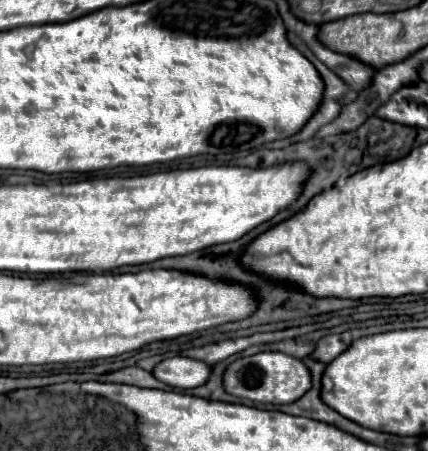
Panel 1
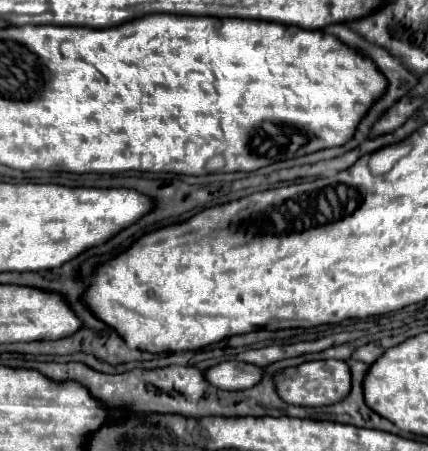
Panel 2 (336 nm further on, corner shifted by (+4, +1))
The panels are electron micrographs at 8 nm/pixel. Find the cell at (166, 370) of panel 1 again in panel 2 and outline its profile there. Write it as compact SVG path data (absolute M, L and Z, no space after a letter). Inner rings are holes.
M225 361L207 369L205 375L209 375L217 387L225 387L225 391L237 391L255 387L263 379L263 369L241 361Z

